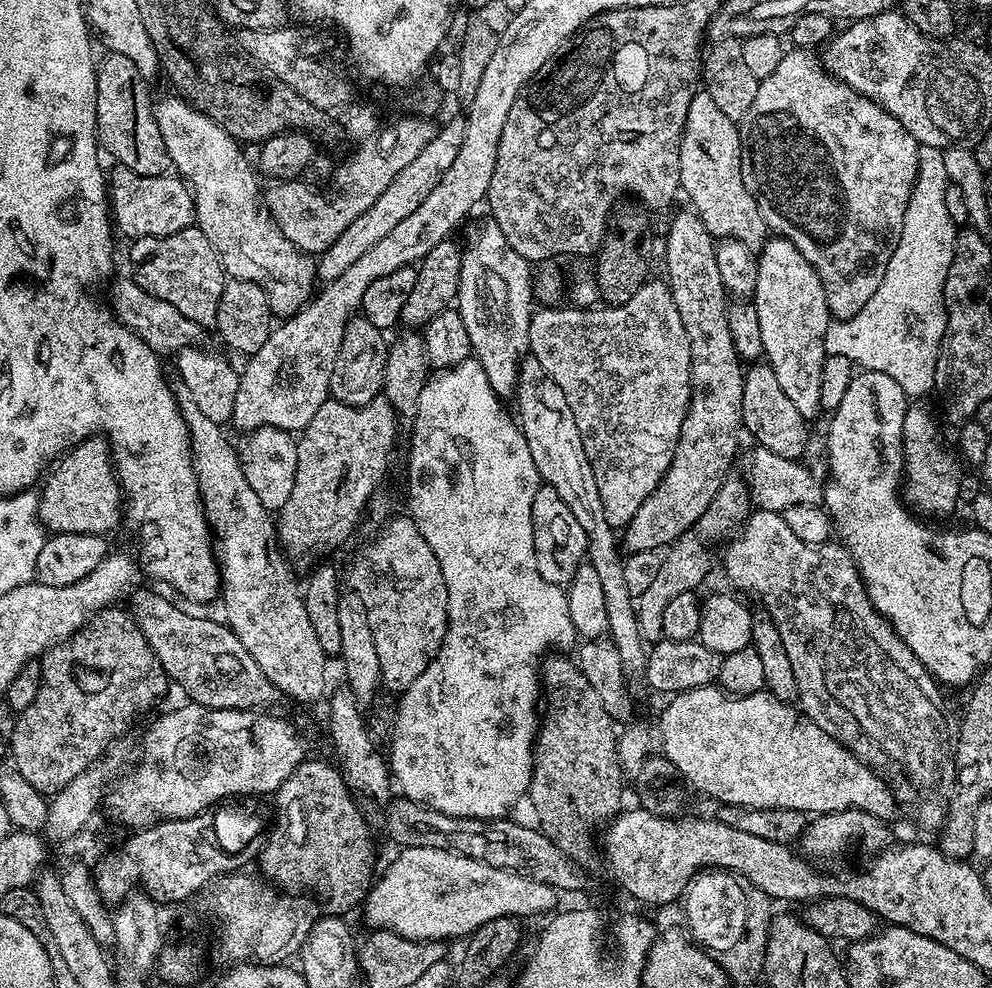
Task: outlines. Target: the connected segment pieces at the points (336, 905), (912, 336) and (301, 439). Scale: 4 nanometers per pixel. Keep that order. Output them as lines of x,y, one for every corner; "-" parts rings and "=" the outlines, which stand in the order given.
306,758
274,793
276,825
260,852
259,875
285,893
297,894
303,888
309,888
307,891
319,897
323,911
328,914
348,914
344,912
350,911
355,904
356,907
363,905
374,883
372,867
376,864
376,852
372,849
368,824
355,799
357,797
335,763
=
921,147
918,154
918,174
914,182
914,190
910,194
910,202
906,206
906,218
902,222
902,234
898,238
898,246
886,266
886,274
882,274
882,282
878,282
878,290
874,290
873,296
870,297
870,302
866,302
866,306
862,306
862,310
858,310
858,314
854,314
848,320
833,319
828,325
826,338
824,339
824,350
828,356
844,356
845,359
852,361
853,365
859,366
861,369
890,374
890,378
894,378
898,382
898,386
902,386
904,395
908,398
927,397
936,386
934,370
938,366
940,343
944,337
946,322
948,321
948,315
944,309
944,283
946,282
946,274
950,270
950,262
954,262
956,233
958,231
958,226
950,218
950,213
946,210
946,186
948,184
948,175
946,174
946,165
942,163
941,149
=
383,394
366,402
366,406
346,406
329,398
322,402
322,406
318,406
318,414
314,414
303,432
299,433
296,440
298,470
294,474
294,490
290,490
290,498
286,498
284,505
278,509
276,520
279,547
297,565
311,565
312,556
327,557
324,556
327,552
342,547
351,538
352,531
359,526
360,519
366,516
366,509
377,495
376,487
383,482
388,472
388,459
396,444
396,424
398,417
394,406

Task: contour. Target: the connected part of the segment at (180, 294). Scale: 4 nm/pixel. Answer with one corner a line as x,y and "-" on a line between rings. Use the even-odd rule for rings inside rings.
193,226
169,236
141,236
133,239
131,244
128,264
132,267
132,280
150,295
170,302
191,322
196,322
205,330
215,329
226,273
214,246
210,246
210,238

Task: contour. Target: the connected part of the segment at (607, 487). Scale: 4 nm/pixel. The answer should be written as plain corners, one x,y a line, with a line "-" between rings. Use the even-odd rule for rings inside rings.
649,279
645,282
638,294
626,302
615,306
593,306
578,308
575,306
544,306
533,311
530,330
528,331
528,347
531,355
542,362
542,370
562,386
562,394
566,394
566,402
570,410
574,410
574,422
578,422
578,434
582,438
582,446
586,446
586,458
594,470
594,482
598,482
598,494
602,494
602,510
606,510
606,522
610,522
613,530
622,530
638,514
638,506
646,502
646,498
658,486
658,482
666,474
672,464
676,443
682,430
682,422
686,418
688,402
692,399
692,375
690,374
690,342
684,337
686,326
682,326
679,318
674,318
676,307
672,291
663,279

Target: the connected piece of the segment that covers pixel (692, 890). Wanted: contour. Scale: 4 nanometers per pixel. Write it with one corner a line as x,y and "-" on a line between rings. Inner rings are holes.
709,868
697,872
682,893
684,916
688,919
687,931
691,939
701,948
714,946
715,950
730,946
740,936
744,918
748,916
748,890
750,898
756,898
758,886
727,868

